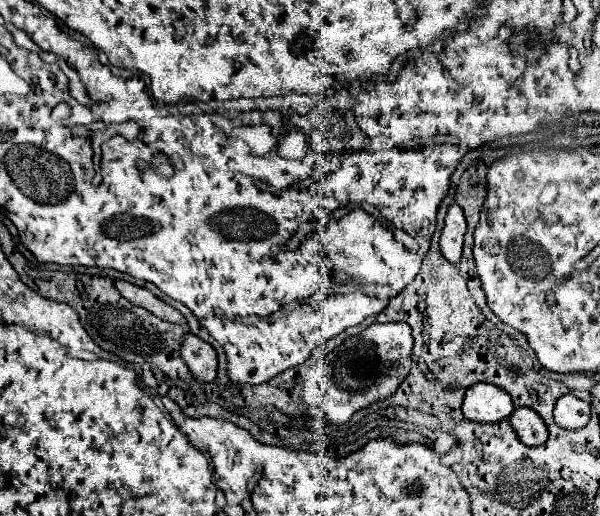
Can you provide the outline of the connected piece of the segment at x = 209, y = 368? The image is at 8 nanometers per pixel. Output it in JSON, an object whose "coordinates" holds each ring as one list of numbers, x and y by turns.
{"coordinates":[[187,333,183,339,181,357,187,363,191,375,199,381,213,381,217,375,217,353,203,339]]}

